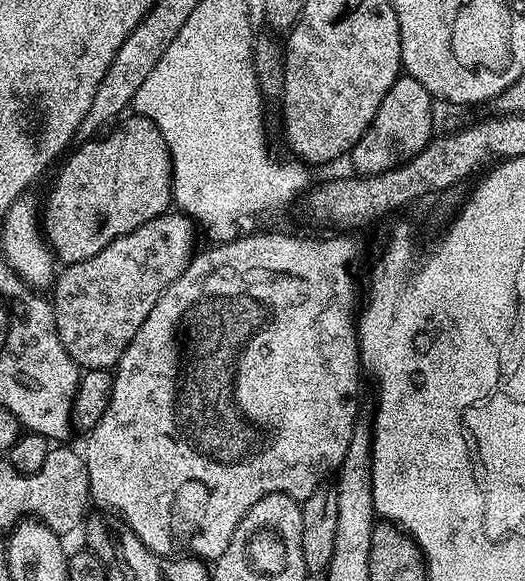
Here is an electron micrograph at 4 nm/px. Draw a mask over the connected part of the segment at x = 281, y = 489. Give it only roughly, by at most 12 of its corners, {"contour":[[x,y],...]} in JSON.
{"contour":[[356,243],[193,254],[87,432],[90,499],[215,561],[360,395]]}

